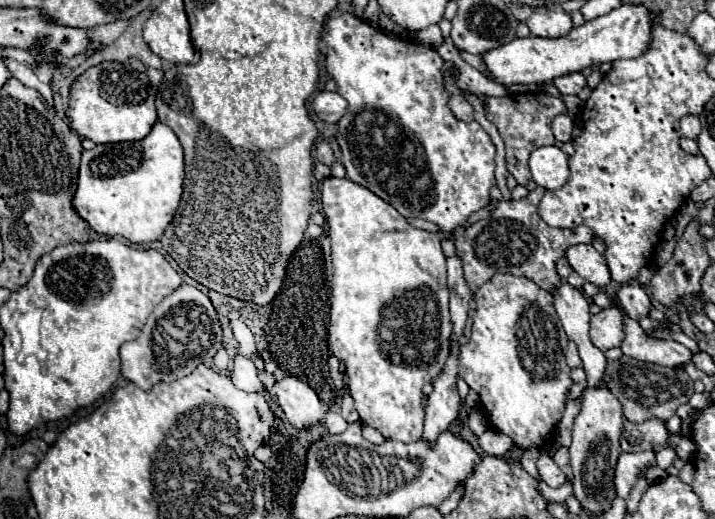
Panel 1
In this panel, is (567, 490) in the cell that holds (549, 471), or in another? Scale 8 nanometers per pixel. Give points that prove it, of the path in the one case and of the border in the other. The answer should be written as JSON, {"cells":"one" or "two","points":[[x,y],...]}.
{"cells":"two","points":[[542,480],[546,482],[546,484],[548,484],[550,488],[554,489],[560,488],[567,482]]}

